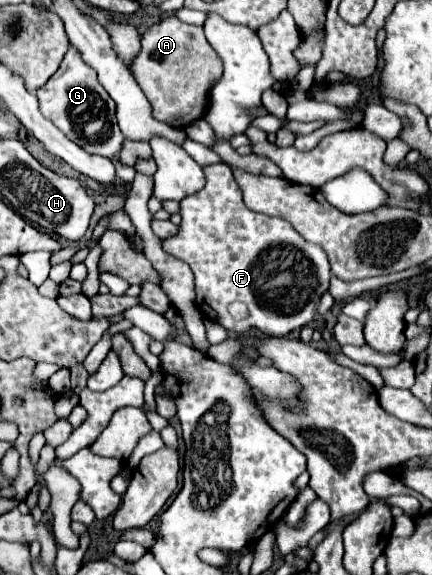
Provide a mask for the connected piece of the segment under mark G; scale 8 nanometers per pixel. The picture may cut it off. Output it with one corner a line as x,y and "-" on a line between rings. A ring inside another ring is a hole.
74,47
68,49
60,69
50,77
50,81
38,89
38,101
42,115
58,125
58,129
62,129
72,141
82,145
82,149
104,157
112,157
122,149
124,139
114,115
116,105
98,83
96,71
82,61

